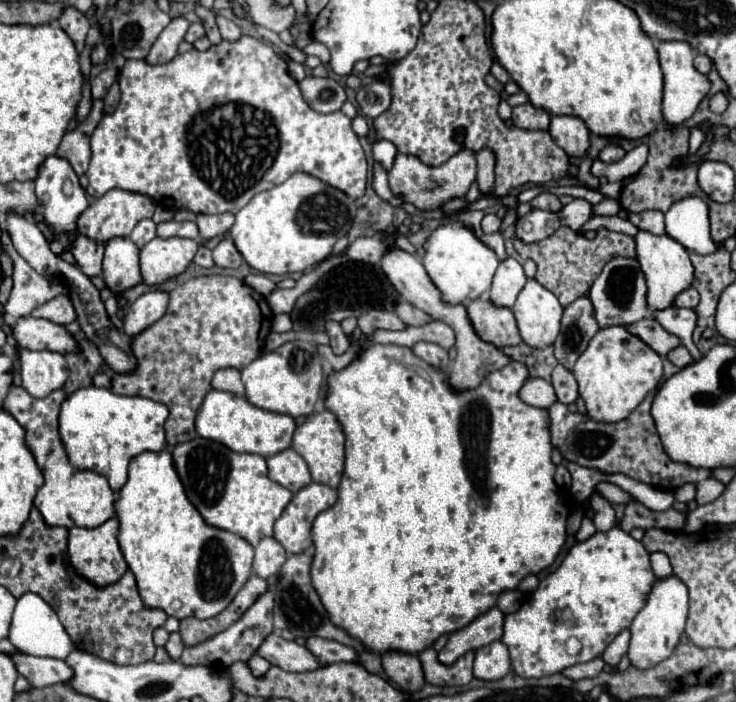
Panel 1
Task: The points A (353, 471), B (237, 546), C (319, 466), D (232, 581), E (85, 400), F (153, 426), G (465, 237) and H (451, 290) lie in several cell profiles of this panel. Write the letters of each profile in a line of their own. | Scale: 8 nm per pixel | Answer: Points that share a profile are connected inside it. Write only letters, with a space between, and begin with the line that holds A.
A
B D
C
E F
G H

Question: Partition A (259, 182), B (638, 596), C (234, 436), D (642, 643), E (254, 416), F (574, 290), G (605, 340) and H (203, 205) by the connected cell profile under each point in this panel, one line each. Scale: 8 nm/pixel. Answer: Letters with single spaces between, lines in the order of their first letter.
A H
B
C E
D
F
G

